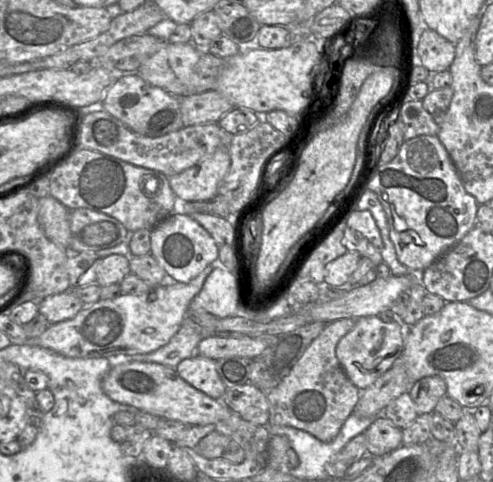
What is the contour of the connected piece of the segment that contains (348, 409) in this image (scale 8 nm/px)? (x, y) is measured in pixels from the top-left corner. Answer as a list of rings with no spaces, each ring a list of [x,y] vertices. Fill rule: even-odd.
[[[344,318],[326,324],[290,373],[266,394],[269,425],[294,427],[326,443],[338,435],[346,419],[354,412],[362,392],[349,380],[336,356],[338,342],[354,327],[356,320]]]

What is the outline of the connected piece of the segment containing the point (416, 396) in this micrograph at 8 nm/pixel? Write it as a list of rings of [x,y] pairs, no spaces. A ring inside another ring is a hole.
[[[428,376],[414,382],[408,392],[418,415],[432,414],[438,401],[446,396],[445,381],[439,376]]]

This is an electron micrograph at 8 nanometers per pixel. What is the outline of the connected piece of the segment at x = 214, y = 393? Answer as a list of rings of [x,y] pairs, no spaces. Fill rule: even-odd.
[[[194,354],[181,361],[175,370],[194,388],[213,399],[223,399],[226,387],[216,370],[216,360]]]

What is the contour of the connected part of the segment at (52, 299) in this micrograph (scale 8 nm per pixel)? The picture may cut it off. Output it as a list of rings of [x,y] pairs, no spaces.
[[[71,289],[39,300],[39,313],[54,324],[73,318],[84,306]]]

